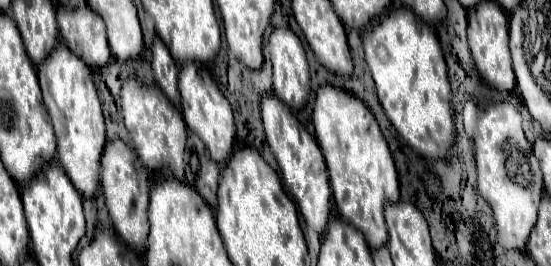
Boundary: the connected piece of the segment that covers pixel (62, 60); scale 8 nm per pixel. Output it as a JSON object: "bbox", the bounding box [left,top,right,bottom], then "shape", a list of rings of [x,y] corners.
{"bbox":[37,41,105,197],"shape":[[[63,41],[37,70],[45,75],[39,77],[39,84],[57,137],[59,163],[71,177],[75,189],[79,189],[81,195],[93,197],[99,185],[99,161],[105,147],[105,119],[99,93],[93,83],[93,73],[89,65],[81,57],[71,53],[71,49]]]}

